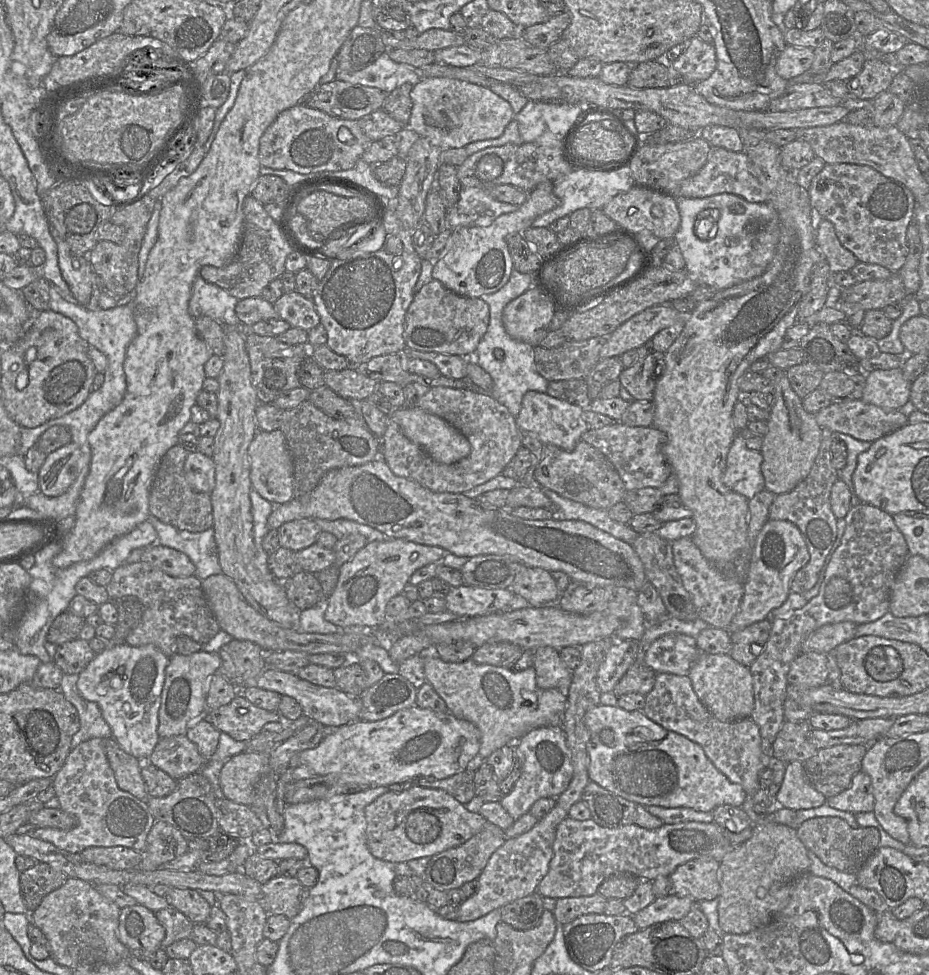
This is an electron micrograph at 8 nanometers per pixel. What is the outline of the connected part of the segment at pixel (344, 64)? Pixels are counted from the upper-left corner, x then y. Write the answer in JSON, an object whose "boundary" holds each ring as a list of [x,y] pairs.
{"boundary":[[[357,25],[338,52],[338,72],[356,72],[375,62],[389,51],[381,37],[381,29]]]}

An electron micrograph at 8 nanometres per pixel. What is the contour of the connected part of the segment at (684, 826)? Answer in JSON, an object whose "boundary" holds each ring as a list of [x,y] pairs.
{"boundary":[[[569,816],[558,825],[553,843],[553,857],[547,874],[537,887],[542,897],[555,899],[591,896],[597,893],[600,884],[607,878],[620,873],[632,874],[641,880],[653,881],[659,876],[670,876],[674,870],[689,860],[710,857],[720,861],[731,850],[730,843],[723,835],[723,828],[714,822],[683,822],[664,824],[653,830],[635,824],[616,828],[603,828],[591,818],[584,821]]]}

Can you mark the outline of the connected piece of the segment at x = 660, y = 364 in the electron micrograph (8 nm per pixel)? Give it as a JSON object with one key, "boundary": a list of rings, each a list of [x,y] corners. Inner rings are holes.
{"boundary":[[[653,351],[631,367],[624,368],[619,375],[618,380],[634,400],[653,401],[656,381],[665,367],[664,355]]]}

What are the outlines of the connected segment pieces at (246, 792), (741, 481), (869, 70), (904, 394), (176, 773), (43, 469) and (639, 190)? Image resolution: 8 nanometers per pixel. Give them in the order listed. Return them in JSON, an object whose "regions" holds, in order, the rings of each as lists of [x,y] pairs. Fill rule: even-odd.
{"regions":[[[[244,751],[226,760],[220,773],[224,797],[251,806],[257,782],[268,773],[268,759],[269,754]]],[[[737,433],[727,454],[723,483],[750,500],[765,490],[762,461],[761,452],[748,448],[743,437]]],[[[866,59],[860,73],[846,81],[848,97],[872,100],[889,86],[899,70],[882,59]]],[[[901,367],[891,370],[874,370],[866,374],[862,400],[881,408],[899,410],[910,400],[911,384],[903,374]]],[[[184,734],[160,738],[146,761],[173,779],[180,780],[199,772],[206,759],[199,753],[196,745]]],[[[74,442],[47,454],[38,471],[40,491],[49,497],[65,493],[77,478],[77,462],[81,454],[80,447]]],[[[636,184],[630,190],[613,197],[601,210],[619,226],[626,228],[635,236],[640,231],[649,231],[659,239],[673,238],[681,221],[674,196]]]]}

